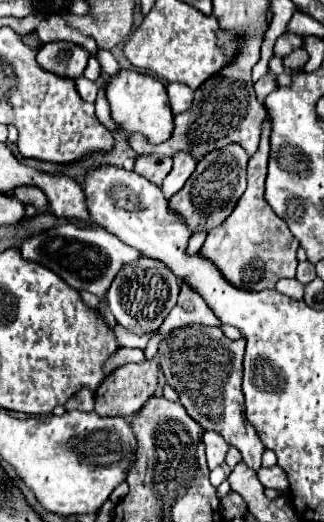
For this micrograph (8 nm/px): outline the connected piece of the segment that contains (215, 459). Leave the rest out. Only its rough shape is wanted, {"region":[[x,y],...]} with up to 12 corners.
{"region":[[206,432],[208,468],[224,464],[228,444],[218,432]]}

